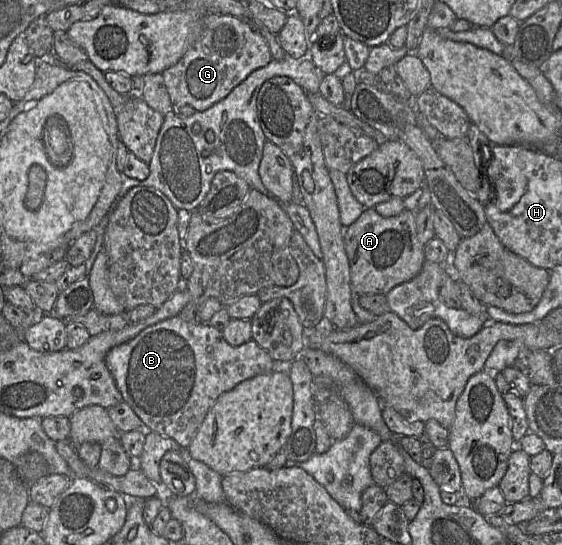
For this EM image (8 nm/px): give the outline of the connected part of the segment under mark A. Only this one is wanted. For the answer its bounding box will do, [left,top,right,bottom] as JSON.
[344,208,426,296]

